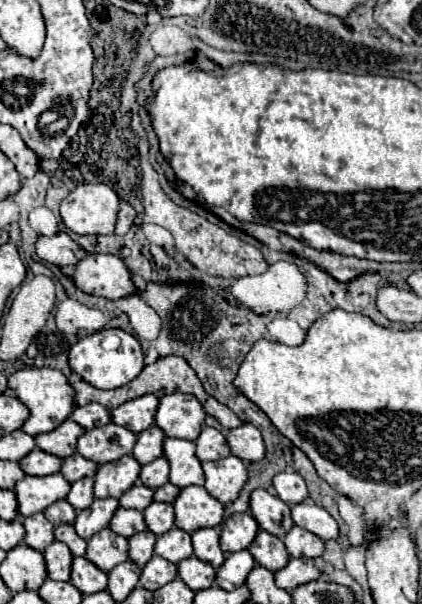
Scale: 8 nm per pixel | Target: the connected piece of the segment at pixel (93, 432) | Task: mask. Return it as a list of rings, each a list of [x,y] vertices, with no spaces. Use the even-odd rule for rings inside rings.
[[[109,423],[103,427],[87,429],[77,439],[77,453],[101,465],[101,463],[117,461],[123,455],[131,455],[135,441],[137,441],[135,433],[115,423]]]

